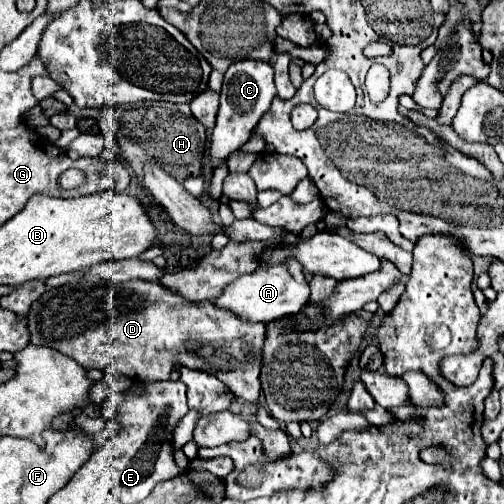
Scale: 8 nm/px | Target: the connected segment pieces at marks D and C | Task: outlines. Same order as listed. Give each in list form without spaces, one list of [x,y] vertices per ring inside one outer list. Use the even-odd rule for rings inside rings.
[[[94,279],[94,293],[92,281],[78,281],[76,285],[48,289],[36,303],[32,303],[32,309],[26,319],[32,345],[58,349],[60,353],[72,357],[86,369],[118,367],[120,373],[130,377],[132,381],[154,383],[168,381],[172,371],[172,359],[180,359],[180,363],[192,369],[202,369],[216,375],[226,387],[230,387],[236,397],[244,401],[254,403],[260,397],[260,345],[264,339],[266,325],[244,323],[236,319],[236,315],[214,307],[212,301],[186,301],[180,295],[164,289],[156,281],[130,279],[122,285]]]
[[[242,59],[232,63],[232,67],[228,67],[220,91],[220,109],[212,133],[212,147],[210,147],[214,167],[250,139],[252,127],[256,127],[260,117],[270,109],[274,97],[276,97],[276,85],[274,85],[272,63]]]

